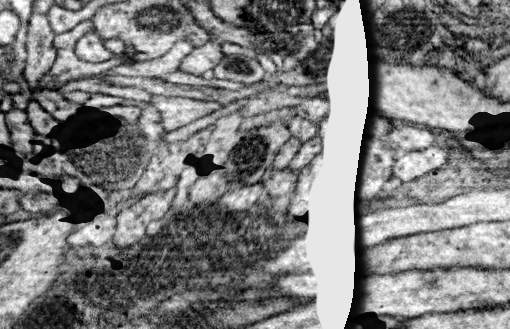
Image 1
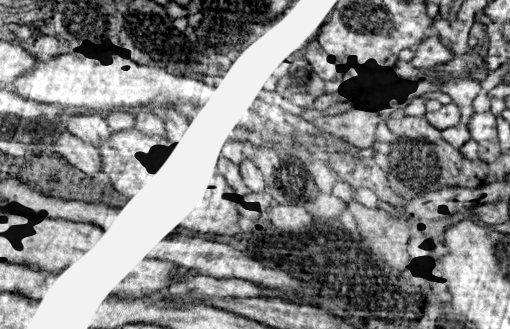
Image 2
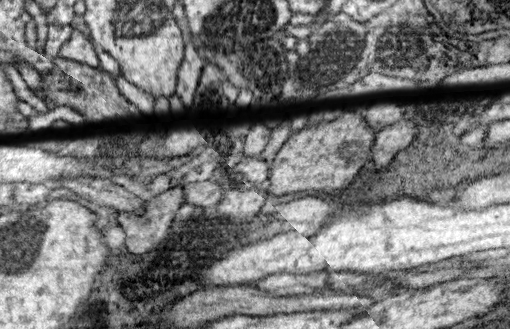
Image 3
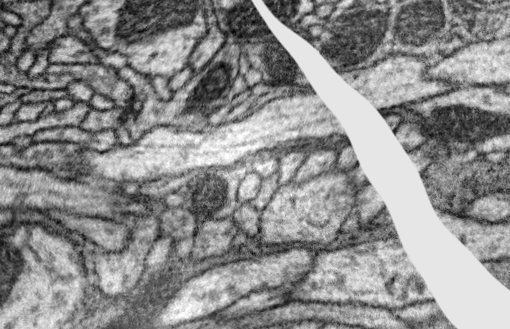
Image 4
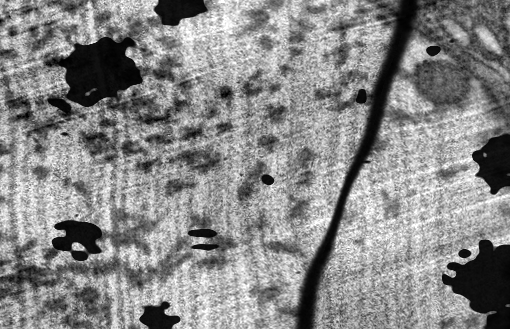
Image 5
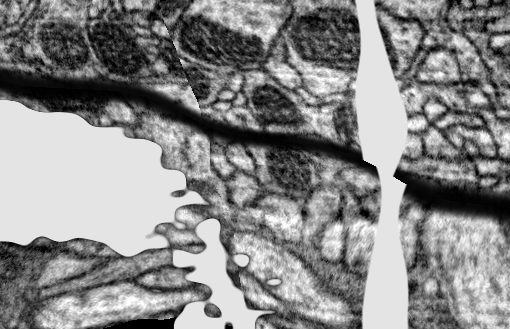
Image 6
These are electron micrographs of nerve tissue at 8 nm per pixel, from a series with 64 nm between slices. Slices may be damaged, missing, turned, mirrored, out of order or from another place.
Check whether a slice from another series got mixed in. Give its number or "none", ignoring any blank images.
5

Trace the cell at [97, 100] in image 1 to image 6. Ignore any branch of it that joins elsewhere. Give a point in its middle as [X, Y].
[433, 108]

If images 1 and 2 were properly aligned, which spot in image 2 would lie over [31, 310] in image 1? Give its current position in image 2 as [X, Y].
[475, 328]

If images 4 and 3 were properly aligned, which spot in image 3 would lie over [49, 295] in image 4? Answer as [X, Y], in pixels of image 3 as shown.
[77, 254]

